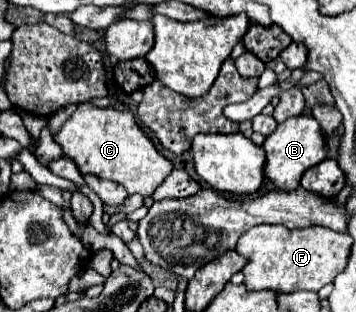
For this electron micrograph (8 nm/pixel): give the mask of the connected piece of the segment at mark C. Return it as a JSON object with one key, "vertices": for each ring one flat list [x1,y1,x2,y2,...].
{"vertices":[[78,104,76,112,54,134,54,142,62,148,64,158,70,158,78,166,82,176,94,174,118,182,128,190,128,194,150,196,172,170,172,162,154,148,132,112]]}

